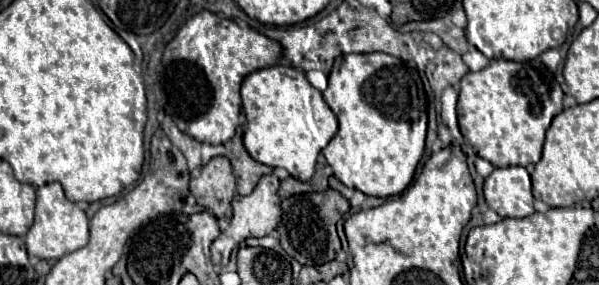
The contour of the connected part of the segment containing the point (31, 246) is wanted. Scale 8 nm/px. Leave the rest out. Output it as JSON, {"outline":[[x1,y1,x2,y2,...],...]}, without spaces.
{"outline":[[59,182,45,184,37,190,37,208,35,208,35,222,25,236,29,256,45,258,45,260,59,260,61,256,83,248,89,240,89,218,87,214,71,200,65,198,63,188]]}

